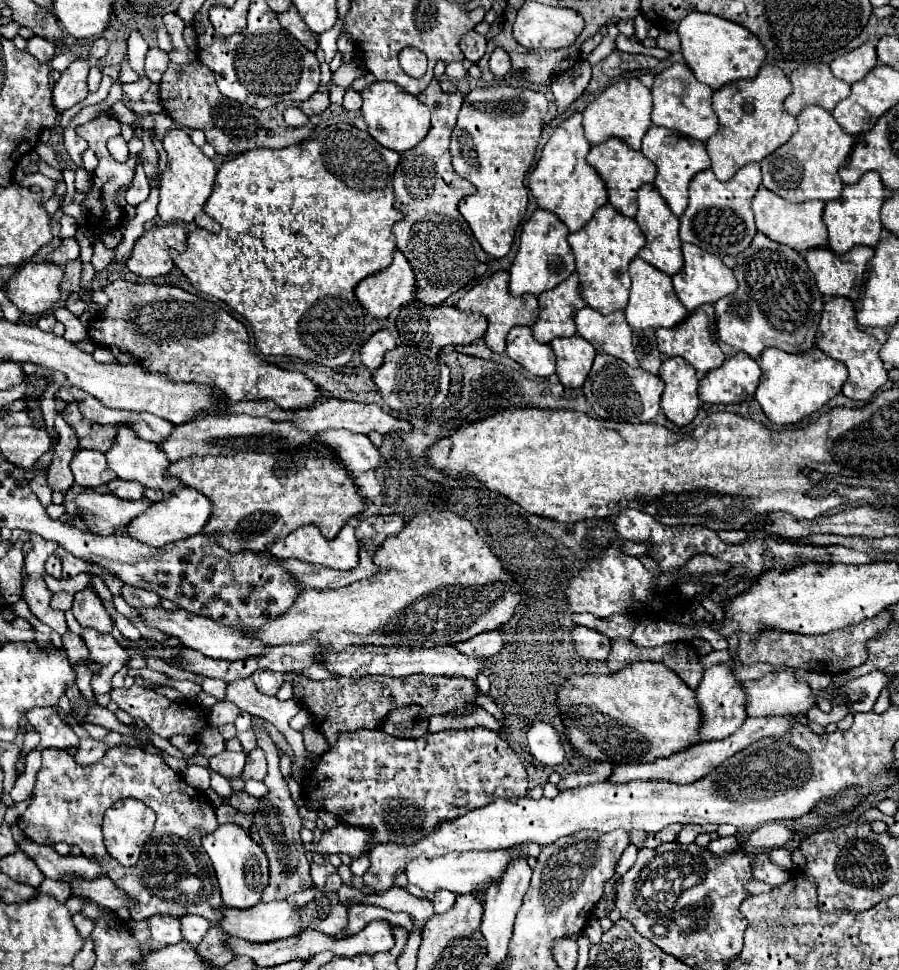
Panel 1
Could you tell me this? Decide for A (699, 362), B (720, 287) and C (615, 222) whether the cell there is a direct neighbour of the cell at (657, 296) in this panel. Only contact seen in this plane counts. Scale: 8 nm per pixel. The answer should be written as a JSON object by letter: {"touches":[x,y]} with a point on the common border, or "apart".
{"A":{"touches":[674,325]},"B":{"touches":[677,295]},"C":{"touches":[630,281]}}

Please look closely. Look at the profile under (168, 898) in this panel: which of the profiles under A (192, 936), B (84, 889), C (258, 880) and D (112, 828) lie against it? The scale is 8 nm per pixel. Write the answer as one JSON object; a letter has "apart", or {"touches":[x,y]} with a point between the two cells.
{"A":{"touches":[198,915]},"B":{"touches":[122,889]},"C":{"touches":[211,863]},"D":{"touches":[102,831]}}

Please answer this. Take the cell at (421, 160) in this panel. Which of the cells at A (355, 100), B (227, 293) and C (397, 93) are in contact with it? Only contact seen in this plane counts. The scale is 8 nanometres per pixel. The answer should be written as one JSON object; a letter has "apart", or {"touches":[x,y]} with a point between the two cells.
{"A":"apart","B":{"touches":[394,201]},"C":{"touches":[429,126]}}

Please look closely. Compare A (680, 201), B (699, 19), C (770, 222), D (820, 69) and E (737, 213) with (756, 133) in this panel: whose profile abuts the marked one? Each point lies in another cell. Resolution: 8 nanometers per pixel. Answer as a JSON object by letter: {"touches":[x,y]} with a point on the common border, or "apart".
{"A":{"touches":[708,154]},"B":{"touches":[743,78]},"C":"apart","D":{"touches":[786,97]},"E":{"touches":[734,173]}}

